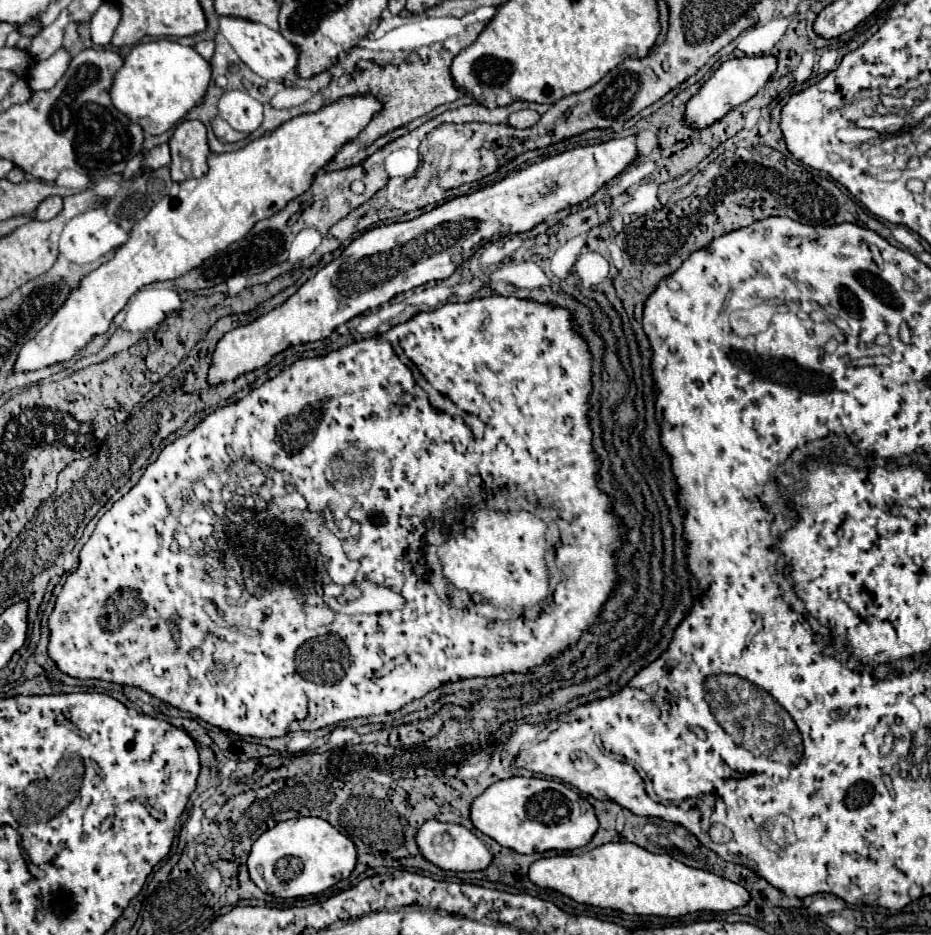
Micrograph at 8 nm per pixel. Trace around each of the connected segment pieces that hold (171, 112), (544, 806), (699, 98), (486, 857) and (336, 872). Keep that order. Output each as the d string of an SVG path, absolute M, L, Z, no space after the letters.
M162 39L140 43L124 57L124 67L116 73L110 95L114 107L124 111L134 123L140 123L146 135L162 135L204 101L210 79L210 61L192 47Z
M510 777L492 783L482 795L472 801L470 819L472 825L484 835L518 853L578 849L584 847L598 829L594 807L590 805L590 811L582 811L578 791L556 779L544 777Z
M772 55L742 57L742 59L732 59L732 61L722 63L714 71L714 75L700 87L700 91L696 95L692 95L690 101L686 103L684 123L690 129L710 127L712 123L720 121L728 111L732 111L740 103L748 101L750 97L754 97L766 85L766 81L772 77L774 71L776 71L776 57L772 57Z
M428 819L420 825L416 831L416 845L424 859L444 871L480 871L486 869L492 861L488 847L472 831L456 823L442 823L438 819Z
M298 817L262 833L250 851L250 879L264 891L280 899L306 897L326 891L340 879L346 879L356 865L354 843L336 831L328 821L318 817Z

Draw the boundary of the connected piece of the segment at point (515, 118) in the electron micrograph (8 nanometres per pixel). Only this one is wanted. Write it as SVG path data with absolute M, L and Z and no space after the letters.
M524 109L524 111L516 111L510 115L510 125L516 129L528 129L532 125L536 125L540 121L540 115L532 109Z

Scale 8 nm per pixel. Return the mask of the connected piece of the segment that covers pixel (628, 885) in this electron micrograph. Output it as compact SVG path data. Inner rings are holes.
M606 843L592 851L580 853L580 855L554 855L554 857L542 857L536 863L532 863L528 877L534 885L544 889L560 891L568 897L572 897L578 903L604 907L604 909L618 909L630 915L658 915L658 917L680 917L694 911L730 911L750 901L750 893L740 887L738 883L732 883L724 877L712 875L702 869L688 867L670 855L654 855L634 843Z

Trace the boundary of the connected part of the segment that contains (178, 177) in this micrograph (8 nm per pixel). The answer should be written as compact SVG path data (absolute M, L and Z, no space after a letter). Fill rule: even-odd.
M200 121L180 123L174 131L174 137L170 139L170 155L170 175L176 183L186 181L188 177L204 175L208 171L210 157L206 127ZM186 169L190 169L190 175L186 173Z

